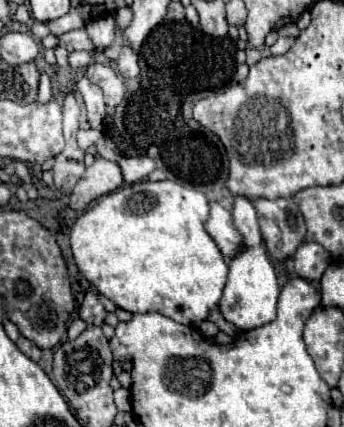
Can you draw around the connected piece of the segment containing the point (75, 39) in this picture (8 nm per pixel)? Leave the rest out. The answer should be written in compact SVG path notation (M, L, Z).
M71 30L67 34L57 36L57 40L59 40L59 46L63 46L69 52L71 50L89 50L89 52L95 50L93 42L89 40L89 36L87 36L85 30Z

